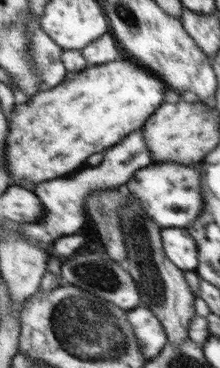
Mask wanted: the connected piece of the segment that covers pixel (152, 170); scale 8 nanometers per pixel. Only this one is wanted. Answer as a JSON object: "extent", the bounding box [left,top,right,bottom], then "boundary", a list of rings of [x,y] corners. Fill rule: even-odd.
{"extent":[126,162,203,228],"boundary":[[[155,162],[140,168],[126,182],[130,196],[142,206],[144,214],[162,228],[187,228],[203,208],[200,164],[183,166],[178,162]]]}

